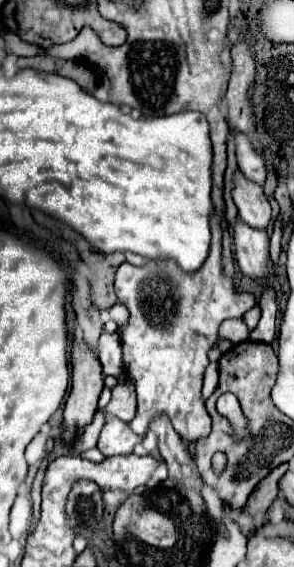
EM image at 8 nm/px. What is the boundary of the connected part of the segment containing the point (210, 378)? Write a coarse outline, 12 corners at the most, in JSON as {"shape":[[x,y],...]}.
{"shape":[[210,363],[204,375],[204,399],[218,385],[218,365]]}

